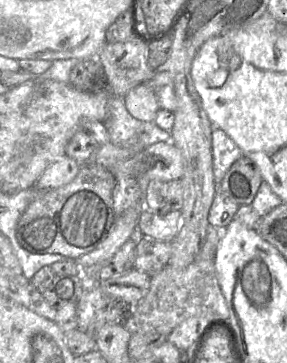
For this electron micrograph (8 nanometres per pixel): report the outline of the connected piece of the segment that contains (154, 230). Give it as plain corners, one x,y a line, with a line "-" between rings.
143,209
138,219
137,231
141,236
148,239
172,242
179,230
181,220
180,210
158,215

